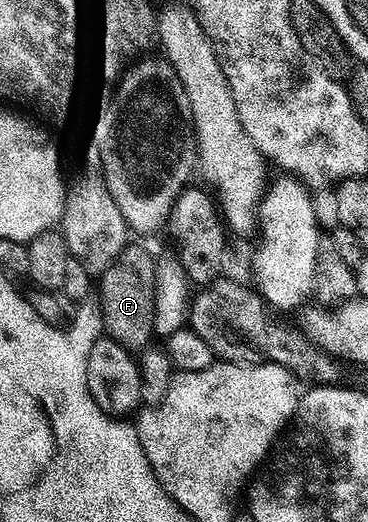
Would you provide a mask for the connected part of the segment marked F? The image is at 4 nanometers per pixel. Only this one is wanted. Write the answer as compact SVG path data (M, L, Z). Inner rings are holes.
M128 243L111 266L100 273L101 322L103 332L108 339L119 342L130 353L137 354L150 347L149 339L155 336L153 330L154 300L157 296L157 262L154 255L139 244Z

